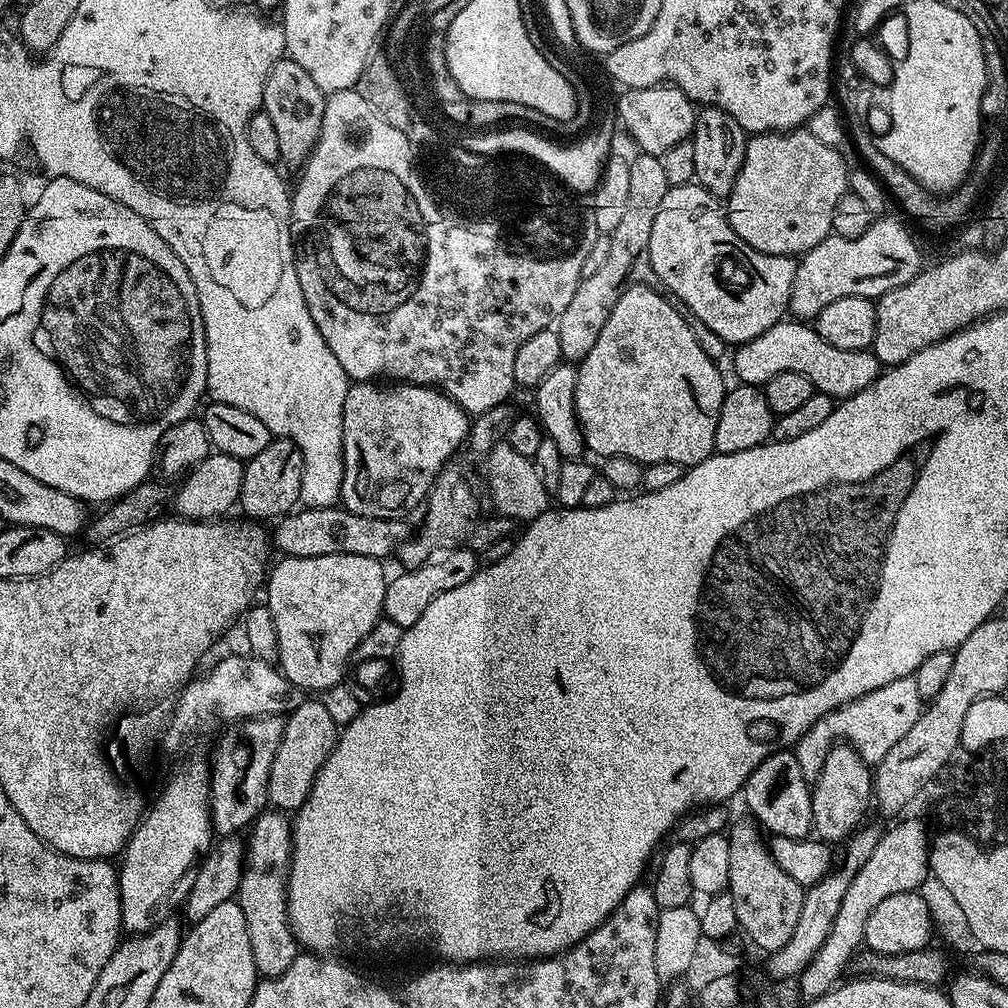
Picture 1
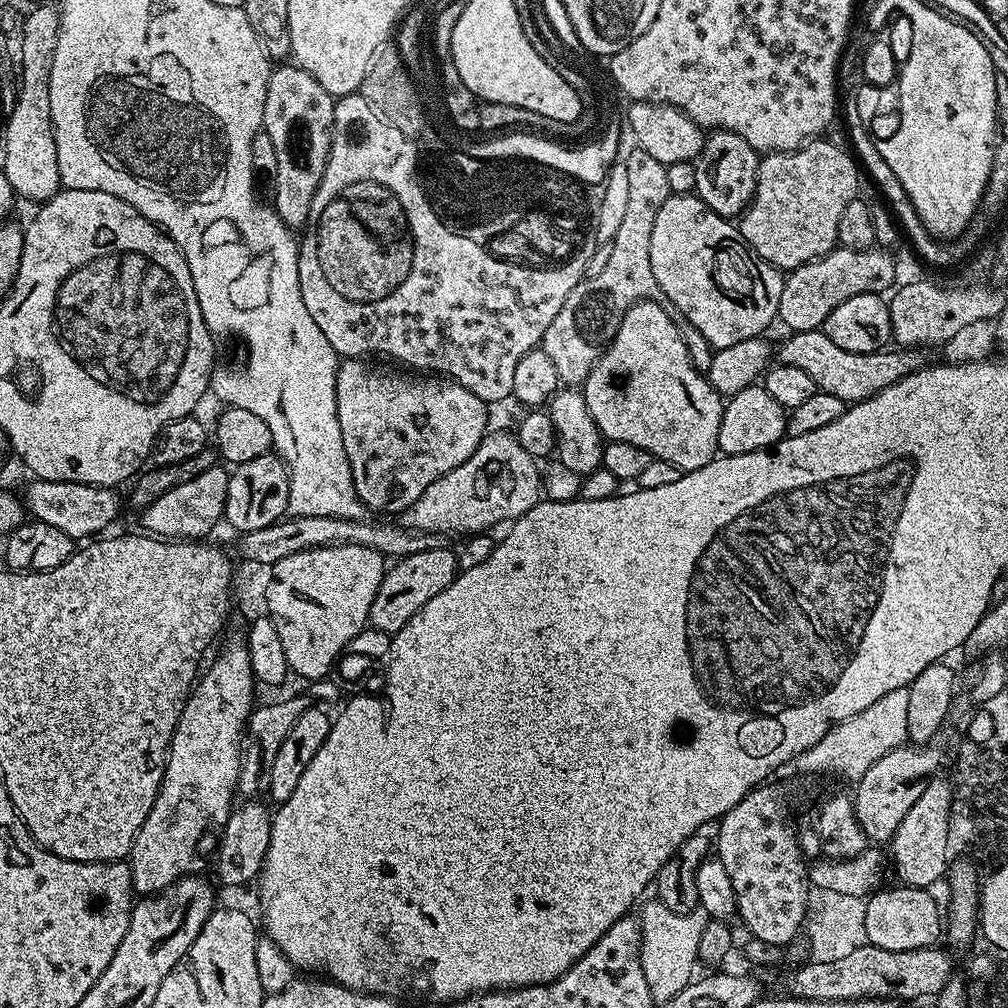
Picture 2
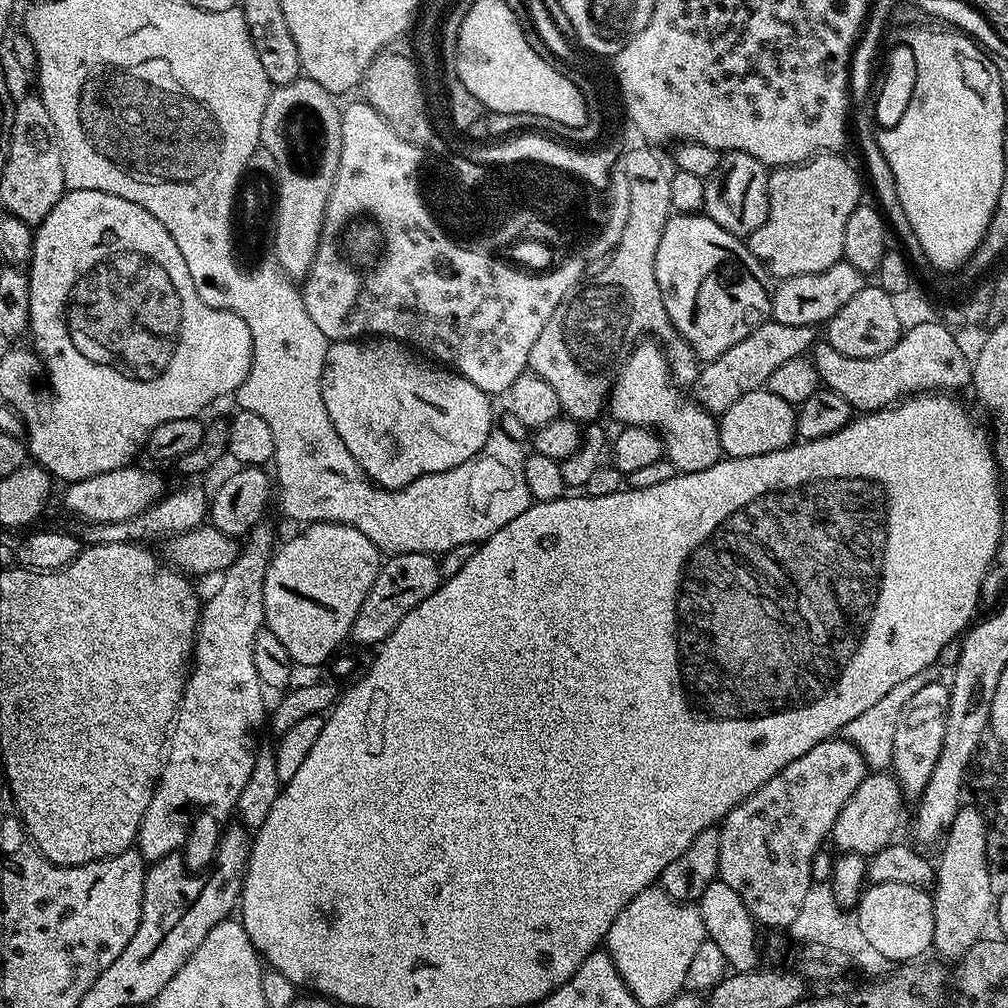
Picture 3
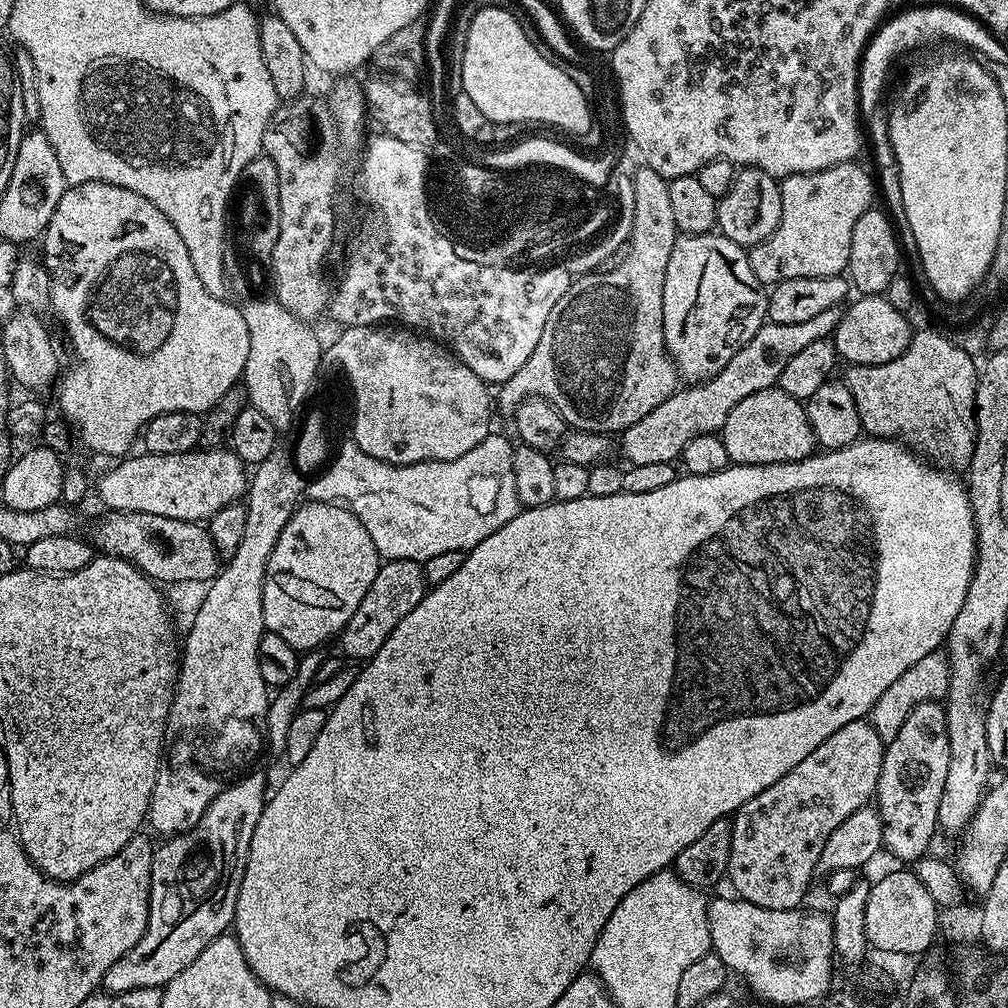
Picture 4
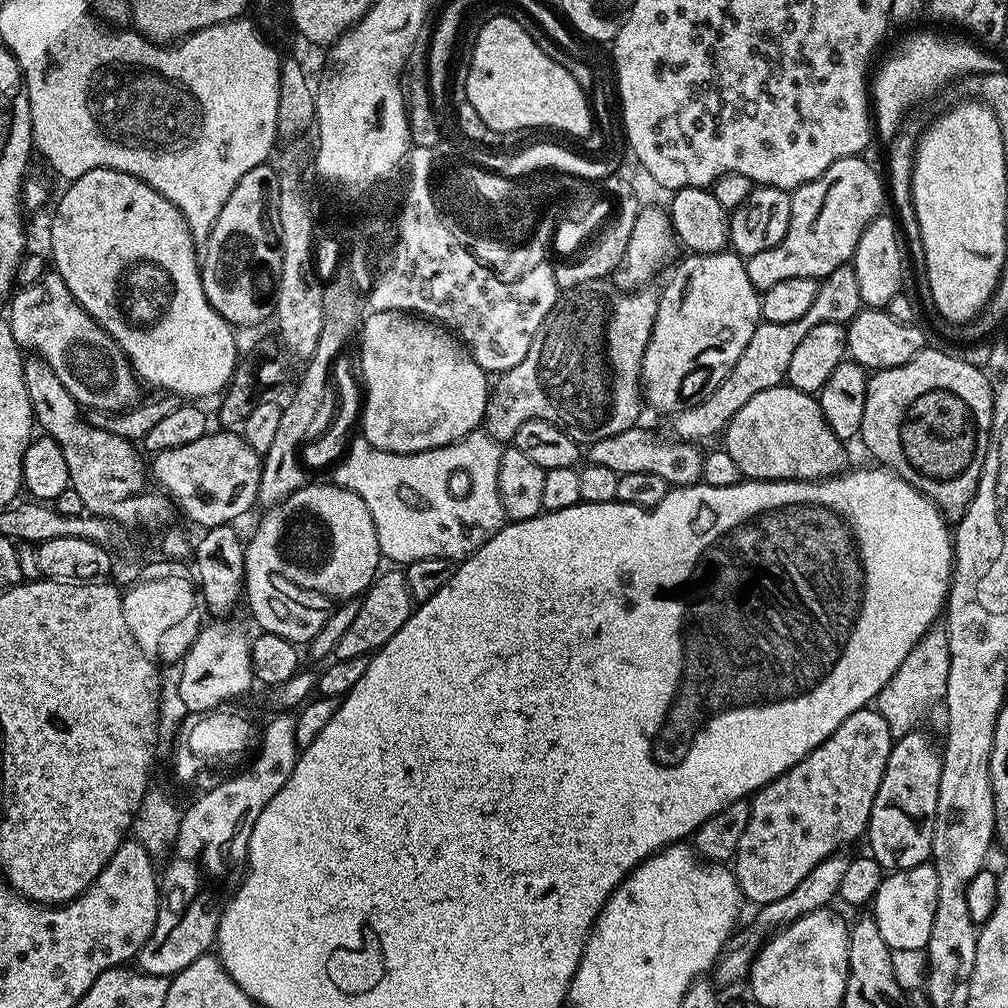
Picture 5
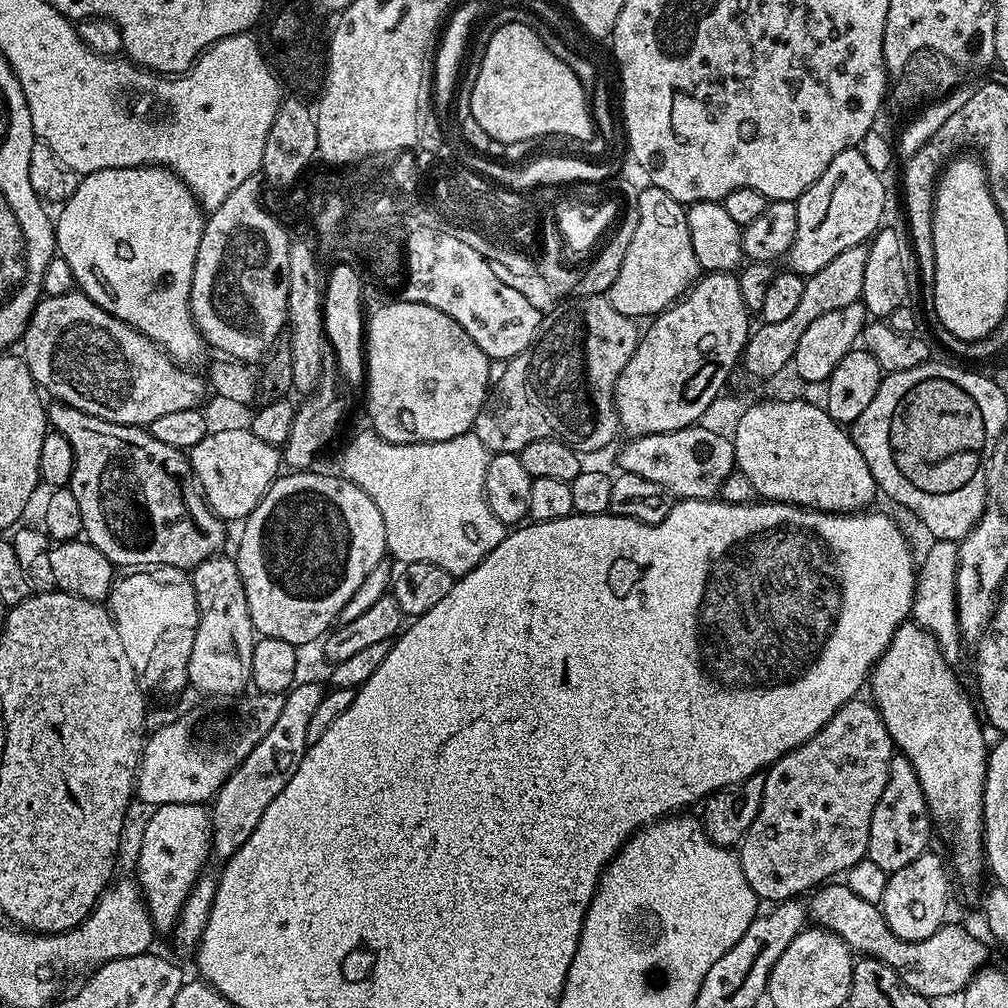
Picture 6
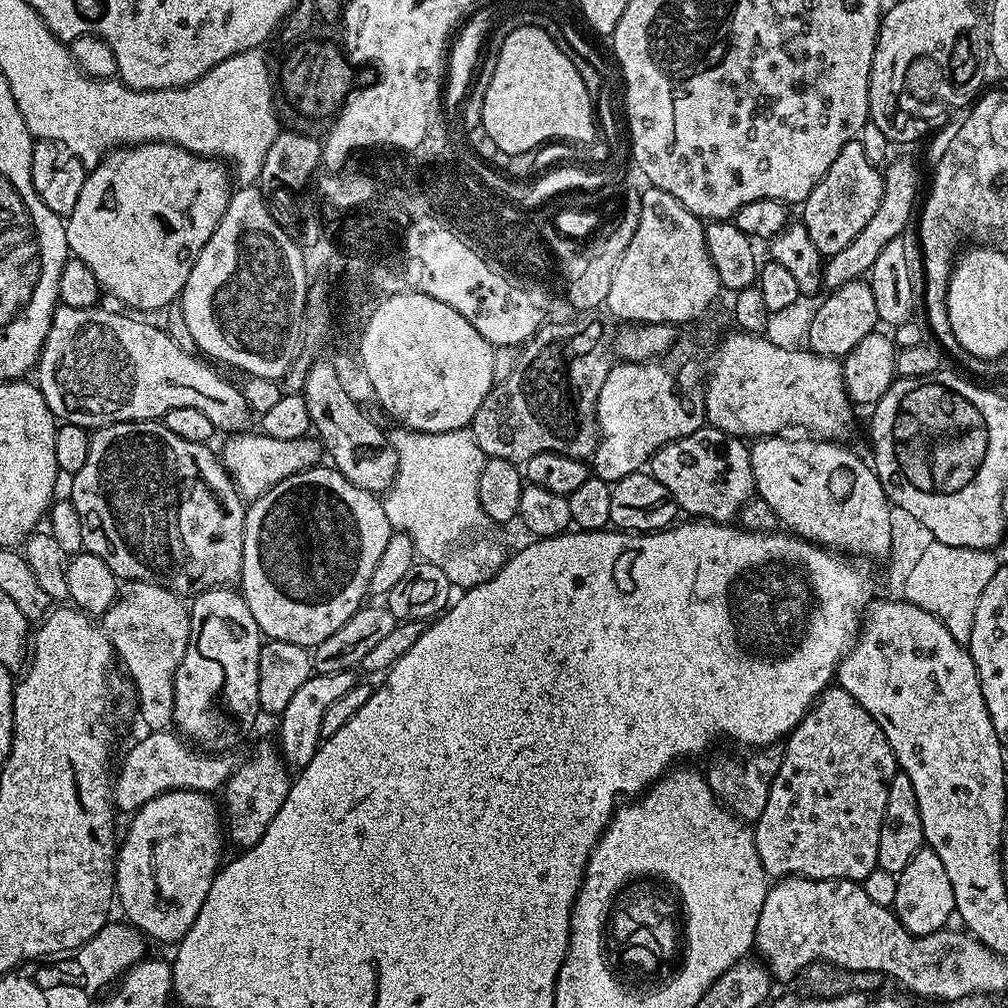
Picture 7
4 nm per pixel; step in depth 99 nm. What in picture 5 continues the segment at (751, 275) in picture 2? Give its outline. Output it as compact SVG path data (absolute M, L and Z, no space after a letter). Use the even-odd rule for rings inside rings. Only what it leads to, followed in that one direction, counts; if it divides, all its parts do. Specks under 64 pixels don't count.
M731 250L714 254L688 254L685 260L672 272L664 292L659 293L658 314L654 318L654 326L650 334L650 342L646 346L646 354L642 358L640 375L642 392L660 412L675 414L702 402L734 370L742 350L750 342L754 330L760 323L761 293L750 282L750 274L746 274L746 263Z

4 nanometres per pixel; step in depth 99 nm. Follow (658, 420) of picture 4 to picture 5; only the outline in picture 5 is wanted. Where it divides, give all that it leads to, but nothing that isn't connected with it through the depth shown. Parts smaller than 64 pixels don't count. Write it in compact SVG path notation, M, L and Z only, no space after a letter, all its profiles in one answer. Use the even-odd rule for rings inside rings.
M851 263L843 264L820 284L818 294L814 298L814 306L810 306L810 310L806 310L802 318L781 324L762 322L756 327L746 350L742 350L734 370L726 374L718 390L714 390L714 394L710 394L702 402L671 417L672 428L676 431L673 432L675 439L701 442L700 440L708 440L711 436L719 437L734 418L734 414L738 414L738 410L742 410L742 406L746 406L746 402L750 402L754 394L762 394L762 390L770 390L774 386L785 383L794 349L802 342L802 338L806 338L806 334L810 334L810 330L814 330L814 326L847 325L848 321L854 319L861 310L858 274L854 274Z

